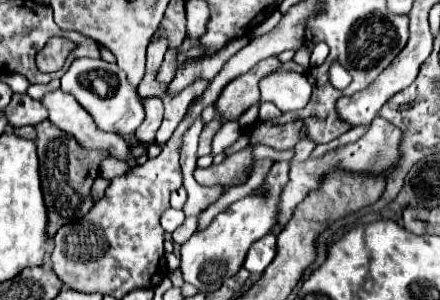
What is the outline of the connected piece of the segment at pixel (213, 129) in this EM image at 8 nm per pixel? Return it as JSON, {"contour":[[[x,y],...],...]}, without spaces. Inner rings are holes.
{"contour":[[[276,58],[262,60],[260,64],[256,64],[256,68],[252,68],[252,72],[246,72],[244,76],[238,76],[236,80],[232,80],[224,88],[224,92],[220,94],[220,100],[214,104],[218,116],[210,124],[206,124],[204,130],[202,130],[202,134],[200,134],[198,156],[210,154],[212,140],[214,140],[216,132],[222,128],[222,124],[238,120],[250,106],[254,106],[256,102],[260,102],[258,80],[264,78],[266,74],[274,72],[276,68],[278,68],[278,60]]]}

